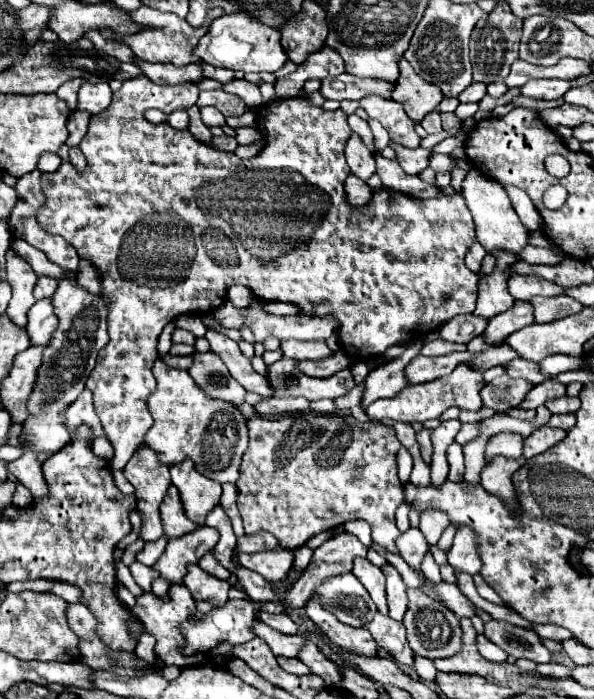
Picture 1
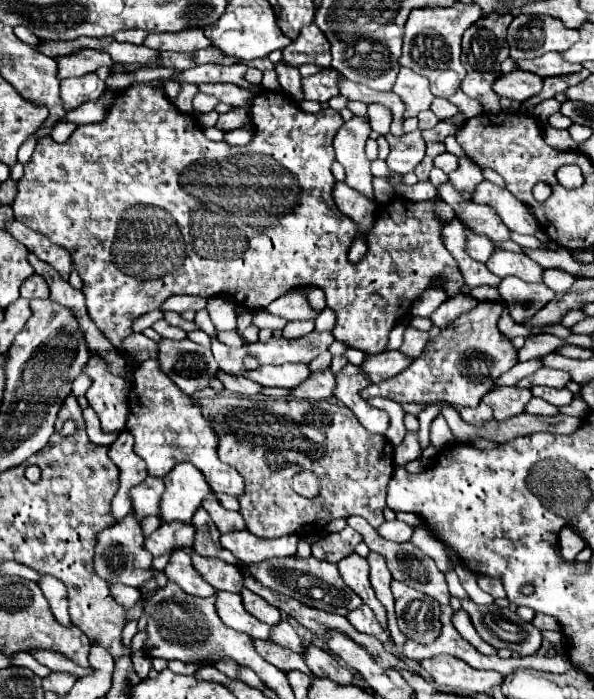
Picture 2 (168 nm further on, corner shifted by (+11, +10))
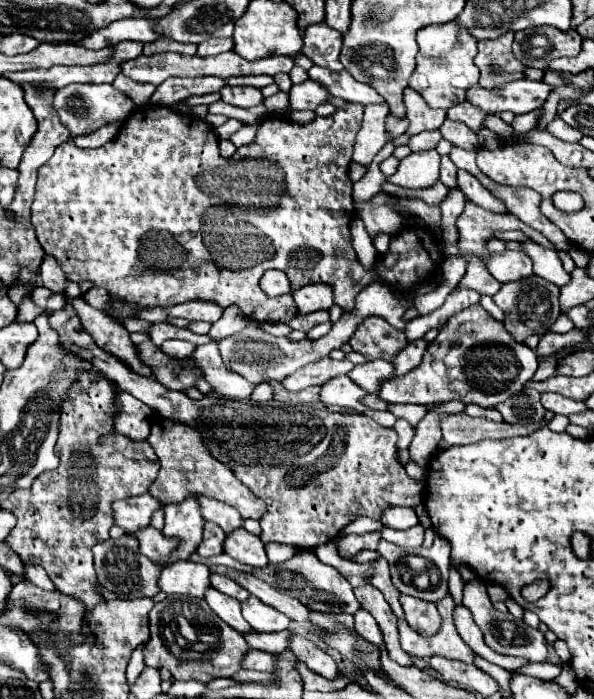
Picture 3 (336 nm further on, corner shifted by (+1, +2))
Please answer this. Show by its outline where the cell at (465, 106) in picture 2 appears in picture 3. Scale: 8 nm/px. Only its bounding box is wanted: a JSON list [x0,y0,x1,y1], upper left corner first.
[448,101,486,133]

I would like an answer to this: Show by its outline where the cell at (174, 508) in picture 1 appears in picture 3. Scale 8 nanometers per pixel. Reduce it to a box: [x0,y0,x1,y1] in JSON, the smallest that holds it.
[114,493,162,533]

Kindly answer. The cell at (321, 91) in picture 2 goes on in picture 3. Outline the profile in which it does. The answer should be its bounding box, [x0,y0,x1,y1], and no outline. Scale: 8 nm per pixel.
[290,79,330,109]

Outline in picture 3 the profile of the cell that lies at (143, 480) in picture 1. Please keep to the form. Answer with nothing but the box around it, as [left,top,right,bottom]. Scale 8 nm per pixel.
[94,533,160,599]

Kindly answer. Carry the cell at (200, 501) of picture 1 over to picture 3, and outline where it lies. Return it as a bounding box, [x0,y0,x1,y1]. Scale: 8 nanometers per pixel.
[162,493,204,565]

